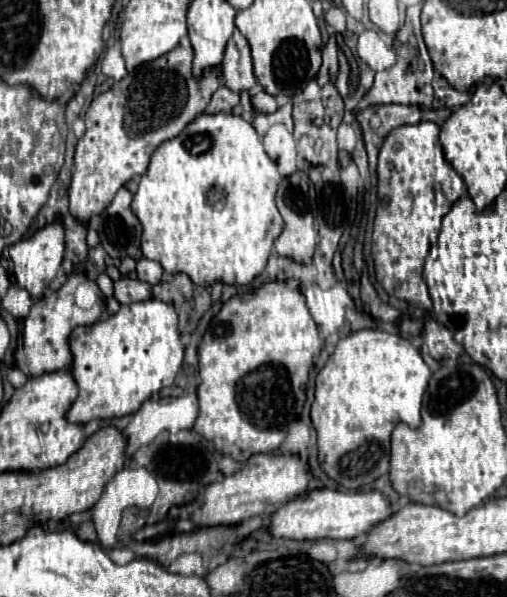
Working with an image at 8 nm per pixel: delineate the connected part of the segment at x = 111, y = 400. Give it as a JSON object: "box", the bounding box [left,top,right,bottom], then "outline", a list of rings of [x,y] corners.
{"box":[66,299,184,423],"outline":[[[158,299],[122,305],[118,313],[94,325],[74,329],[74,333],[70,335],[70,349],[74,353],[72,377],[78,383],[78,397],[70,407],[70,413],[66,413],[66,417],[68,421],[74,423],[88,423],[92,419],[112,419],[136,413],[152,393],[160,391],[162,387],[170,387],[174,383],[176,373],[184,359],[184,345],[180,341],[178,315],[174,303]]]}

